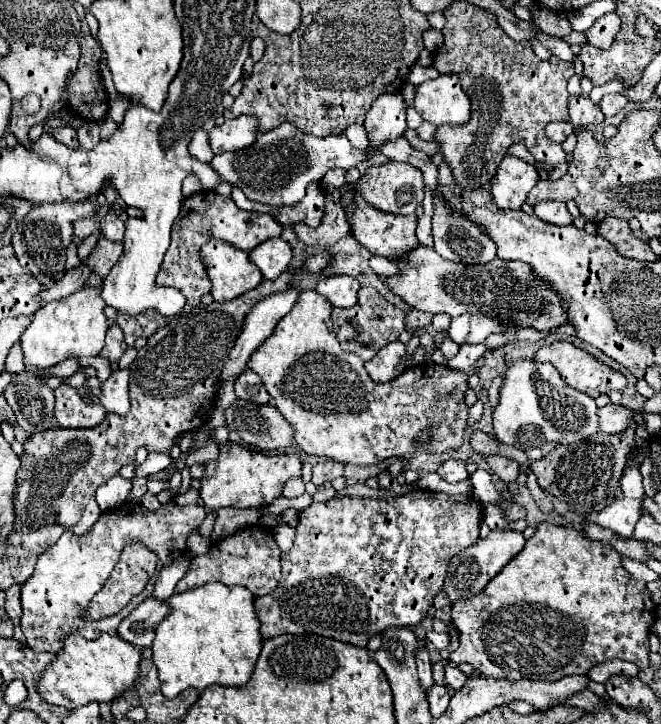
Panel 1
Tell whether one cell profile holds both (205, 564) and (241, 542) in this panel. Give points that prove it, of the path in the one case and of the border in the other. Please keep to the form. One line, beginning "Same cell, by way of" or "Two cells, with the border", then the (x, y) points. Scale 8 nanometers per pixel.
Same cell, by way of (224, 551)

